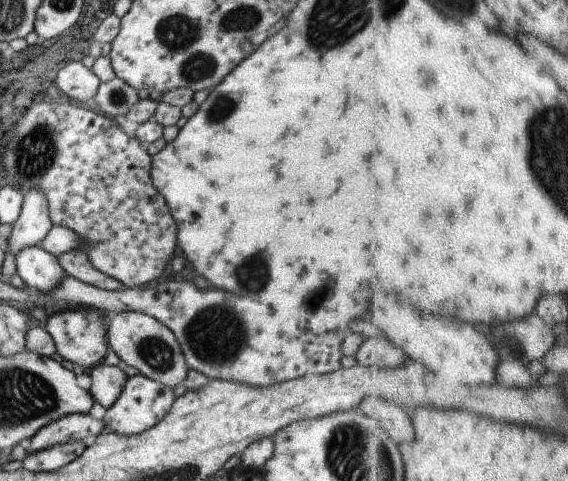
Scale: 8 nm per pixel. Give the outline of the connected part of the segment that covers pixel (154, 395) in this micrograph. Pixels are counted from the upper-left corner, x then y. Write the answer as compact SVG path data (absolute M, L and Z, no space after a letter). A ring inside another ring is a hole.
M141 374L129 376L117 401L105 411L103 419L106 423L105 431L119 432L121 435L128 436L151 429L159 423L160 419L163 419L174 401L175 395L170 387Z

